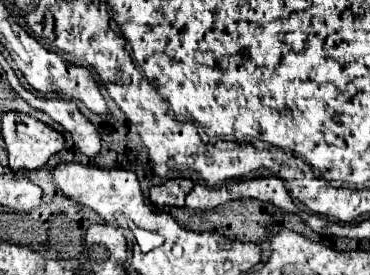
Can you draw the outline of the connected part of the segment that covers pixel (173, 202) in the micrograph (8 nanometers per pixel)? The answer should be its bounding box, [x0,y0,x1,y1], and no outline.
[149,178,193,208]

